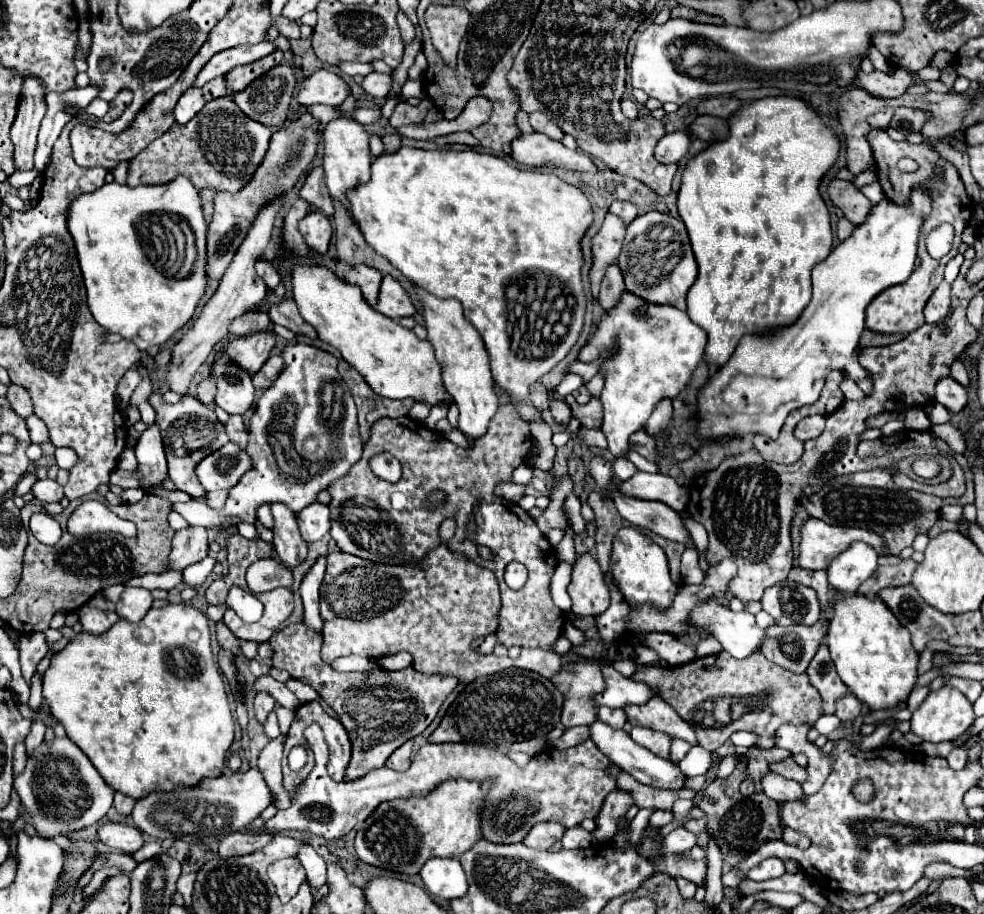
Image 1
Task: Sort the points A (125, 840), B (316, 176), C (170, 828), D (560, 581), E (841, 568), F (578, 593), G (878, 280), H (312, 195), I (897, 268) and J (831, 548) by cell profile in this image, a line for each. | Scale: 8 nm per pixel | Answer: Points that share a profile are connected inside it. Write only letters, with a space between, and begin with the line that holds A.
A
B H
C
D
E
F
G I
J

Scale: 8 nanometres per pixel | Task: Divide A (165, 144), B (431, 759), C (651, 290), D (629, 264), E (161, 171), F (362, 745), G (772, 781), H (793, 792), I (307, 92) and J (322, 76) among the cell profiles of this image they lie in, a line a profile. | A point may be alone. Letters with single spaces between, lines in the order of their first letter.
A E
B
C D
F
G H
I J

